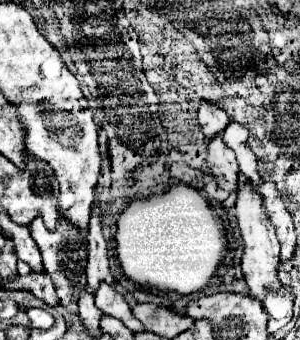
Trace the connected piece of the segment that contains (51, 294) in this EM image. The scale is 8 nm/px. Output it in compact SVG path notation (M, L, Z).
M31 271L29 275L19 277L17 279L17 289L23 289L23 291L33 293L35 297L43 299L51 307L57 305L55 287L53 287L53 283L51 283L51 279L49 279L49 275L45 271Z

